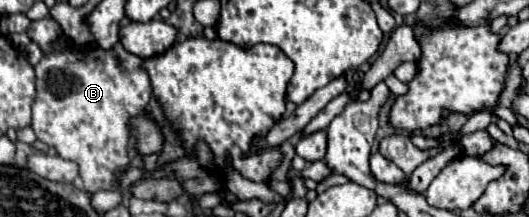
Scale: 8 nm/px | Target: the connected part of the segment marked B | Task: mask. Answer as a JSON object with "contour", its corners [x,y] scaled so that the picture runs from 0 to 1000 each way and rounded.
{"contour":[[[85,78],[78,97],[59,97],[51,161],[81,235],[78,281],[66,300],[70,438],[59,484],[62,502],[59,594],[66,604],[70,641],[100,677],[115,733],[130,733],[149,760],[157,871],[164,889],[180,889],[191,871],[221,871],[217,862],[221,816],[244,770],[240,558],[248,530],[263,530],[263,512],[278,493],[285,419],[289,419],[282,336],[270,318],[274,272],[236,235],[229,198],[217,198],[206,235],[191,226],[183,198],[142,207],[127,189],[115,115],[96,78]]]}

